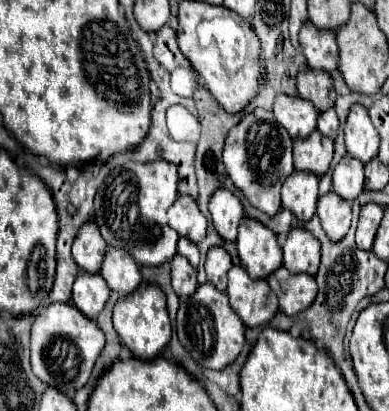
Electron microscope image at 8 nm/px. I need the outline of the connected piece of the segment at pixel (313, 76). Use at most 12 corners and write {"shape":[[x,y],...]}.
{"shape":[[301,70],[297,92],[323,112],[335,104],[323,70]]}

